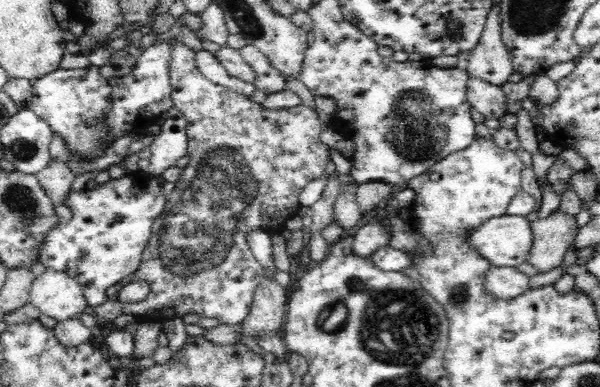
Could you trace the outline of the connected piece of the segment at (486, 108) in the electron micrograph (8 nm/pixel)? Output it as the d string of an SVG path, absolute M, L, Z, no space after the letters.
M471 77L467 84L467 97L470 105L488 119L500 119L509 113L508 97L501 86Z

